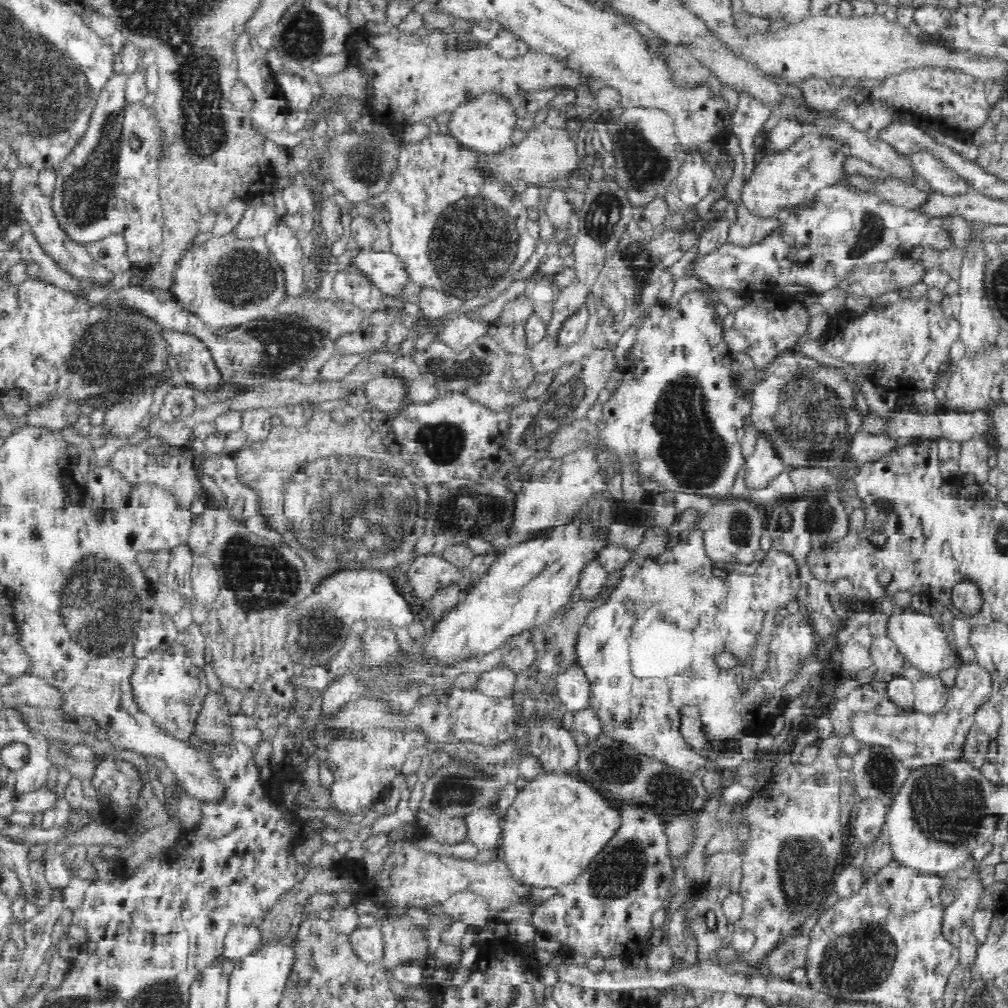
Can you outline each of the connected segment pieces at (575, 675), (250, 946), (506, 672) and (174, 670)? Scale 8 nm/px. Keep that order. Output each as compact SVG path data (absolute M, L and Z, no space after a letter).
M576 664L553 678L549 689L558 694L558 698L566 706L569 716L586 708L589 704L590 683L582 669Z
M257 923L236 926L225 937L223 956L231 959L233 962L243 959L264 944L262 939L263 937L261 931L257 928Z
M498 663L489 671L478 673L476 688L480 693L492 698L513 696L518 678L518 673L510 666L504 666Z
M185 640L169 649L150 651L136 662L131 674L134 700L140 710L150 716L158 727L181 741L186 741L193 734L203 700L213 685L205 671L198 668L191 658L189 644L192 643L193 640Z

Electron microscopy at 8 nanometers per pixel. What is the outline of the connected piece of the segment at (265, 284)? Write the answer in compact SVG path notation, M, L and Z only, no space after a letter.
M219 226L205 245L193 244L184 252L173 272L172 294L215 332L242 325L248 318L264 319L276 314L277 304L286 296L284 271L270 251L266 237L238 236L242 234Z

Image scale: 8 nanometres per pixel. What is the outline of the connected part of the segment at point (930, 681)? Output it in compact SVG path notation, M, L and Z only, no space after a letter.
M924 676L915 683L914 710L923 715L938 714L949 698L949 684L939 678Z

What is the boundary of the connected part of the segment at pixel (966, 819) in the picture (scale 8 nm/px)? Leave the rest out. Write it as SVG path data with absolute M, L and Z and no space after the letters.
M920 765L920 768L912 769L912 774L909 774L908 780L905 781L906 784L901 786L888 805L884 822L893 860L901 866L916 869L922 874L944 875L951 880L957 869L965 865L968 858L973 858L970 855L972 848L991 839L998 818L986 812L982 786L978 782L960 782L958 778L952 776L950 770L946 770L946 766Z

